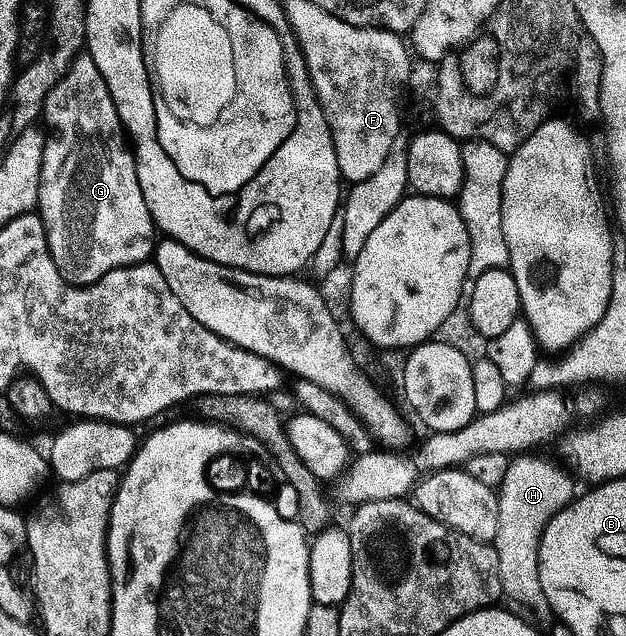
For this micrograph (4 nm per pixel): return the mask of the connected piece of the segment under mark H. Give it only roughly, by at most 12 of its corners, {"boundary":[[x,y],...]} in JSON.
{"boundary":[[520,454],[498,488],[504,596],[551,619],[544,528],[576,500],[564,467]]}

